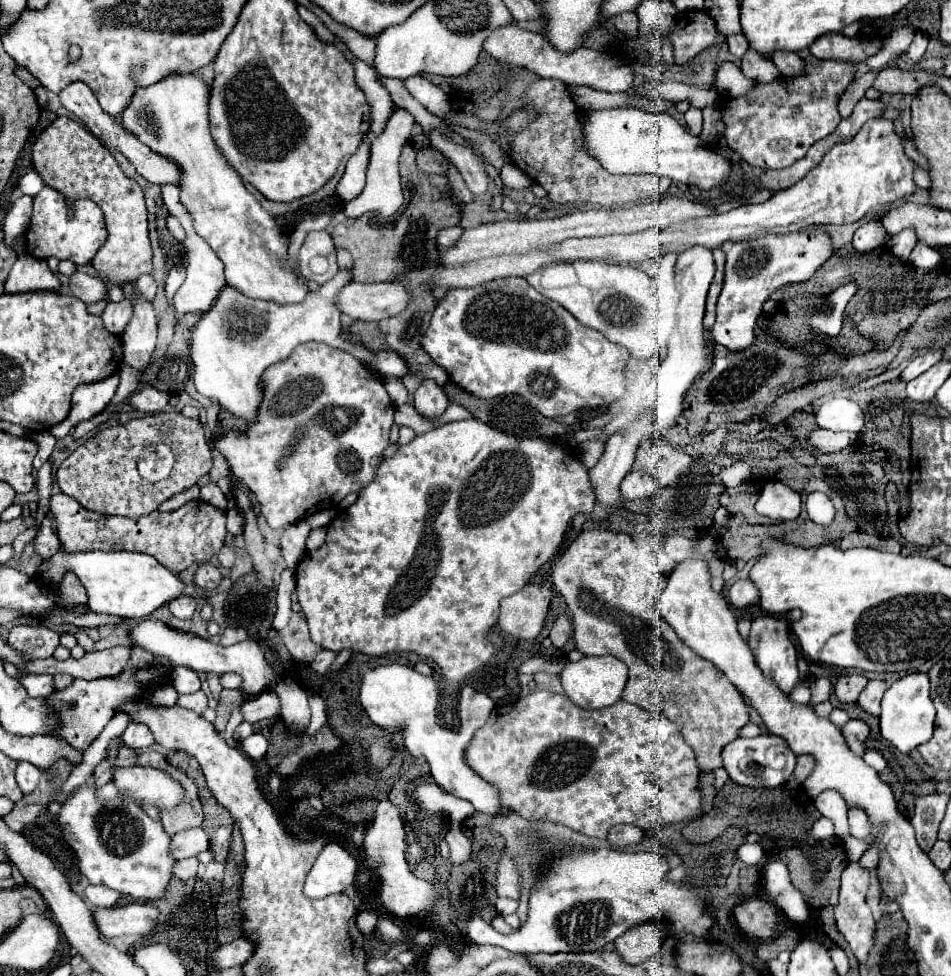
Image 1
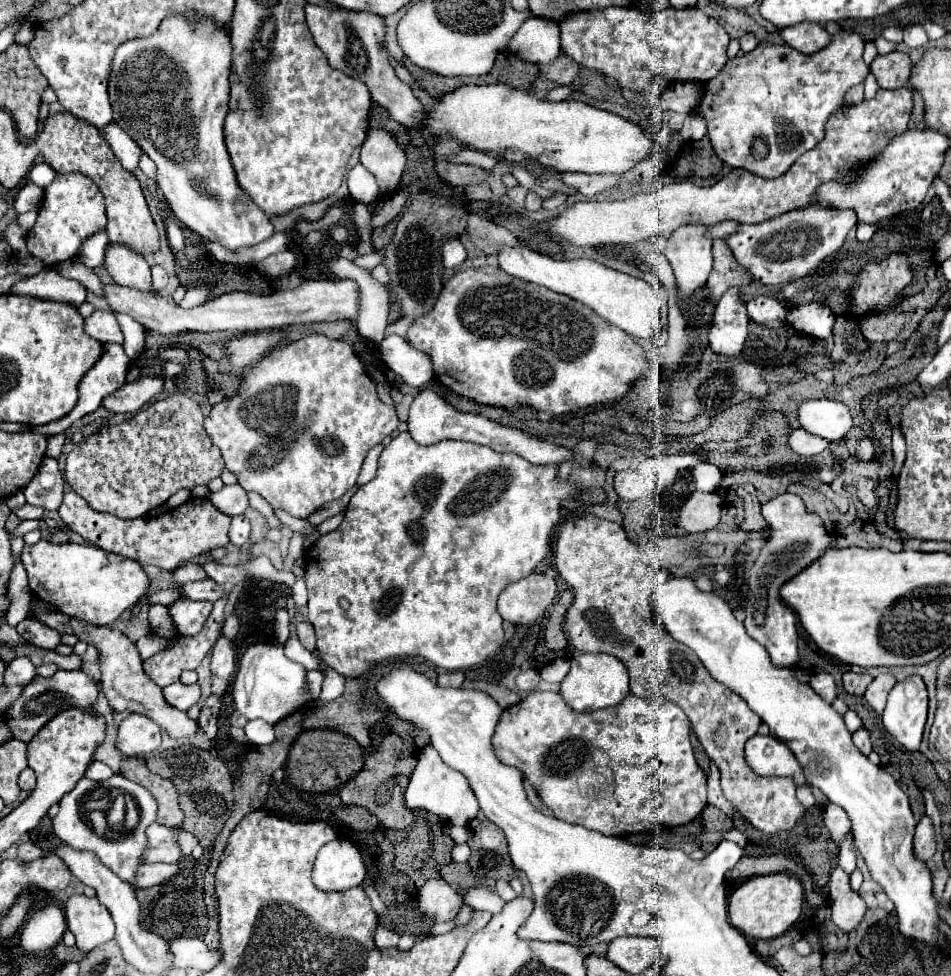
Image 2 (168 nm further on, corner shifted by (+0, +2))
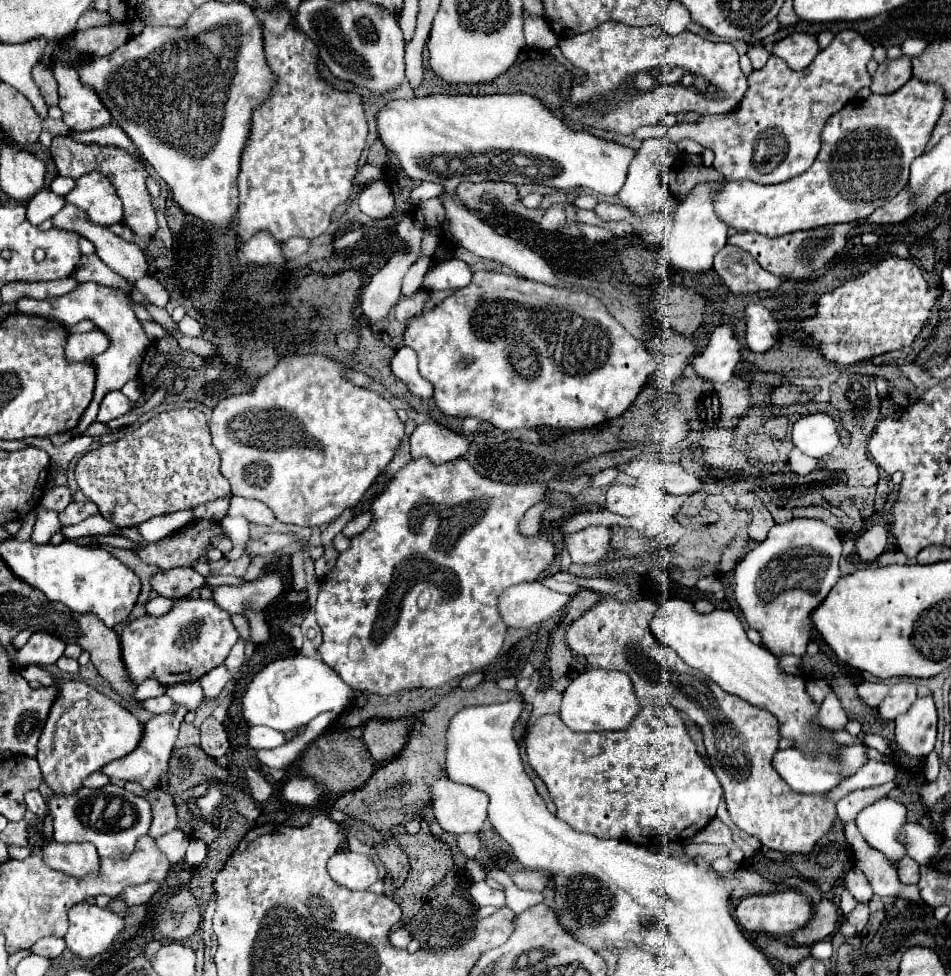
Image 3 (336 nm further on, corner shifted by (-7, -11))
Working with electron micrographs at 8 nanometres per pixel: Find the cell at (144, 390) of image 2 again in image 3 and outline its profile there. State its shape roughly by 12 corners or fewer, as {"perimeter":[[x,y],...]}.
{"perimeter":[[108,392],[98,422],[108,424],[136,410],[122,392]]}

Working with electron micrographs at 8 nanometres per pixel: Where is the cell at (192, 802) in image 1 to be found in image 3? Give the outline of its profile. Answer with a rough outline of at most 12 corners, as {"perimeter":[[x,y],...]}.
{"perimeter":[[126,782],[128,792],[152,804],[150,836],[160,838],[178,828],[174,798],[162,788],[142,790]]}

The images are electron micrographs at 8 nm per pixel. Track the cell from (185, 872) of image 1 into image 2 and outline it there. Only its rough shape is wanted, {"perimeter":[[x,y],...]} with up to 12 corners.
{"perimeter":[[143,865],[133,887],[161,885],[177,873],[179,865]]}

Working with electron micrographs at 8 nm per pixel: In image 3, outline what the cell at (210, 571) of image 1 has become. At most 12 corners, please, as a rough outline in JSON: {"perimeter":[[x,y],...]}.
{"perimeter":[[194,568],[152,576],[152,588],[166,598],[186,598],[206,586]]}

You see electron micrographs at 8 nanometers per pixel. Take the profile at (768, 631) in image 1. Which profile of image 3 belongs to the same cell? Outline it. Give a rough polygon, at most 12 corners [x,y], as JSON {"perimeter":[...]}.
{"perimeter":[[774,524],[734,568],[734,596],[778,658],[838,582],[840,534]]}

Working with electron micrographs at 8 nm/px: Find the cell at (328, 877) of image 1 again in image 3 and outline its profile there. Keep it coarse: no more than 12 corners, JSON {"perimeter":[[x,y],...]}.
{"perimeter":[[336,852],[328,874],[348,890],[368,890],[374,862],[358,852]]}

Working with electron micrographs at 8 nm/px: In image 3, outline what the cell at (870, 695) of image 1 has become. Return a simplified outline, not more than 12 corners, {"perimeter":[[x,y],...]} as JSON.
{"perimeter":[[894,684],[878,714],[892,722],[916,700],[916,684]]}

